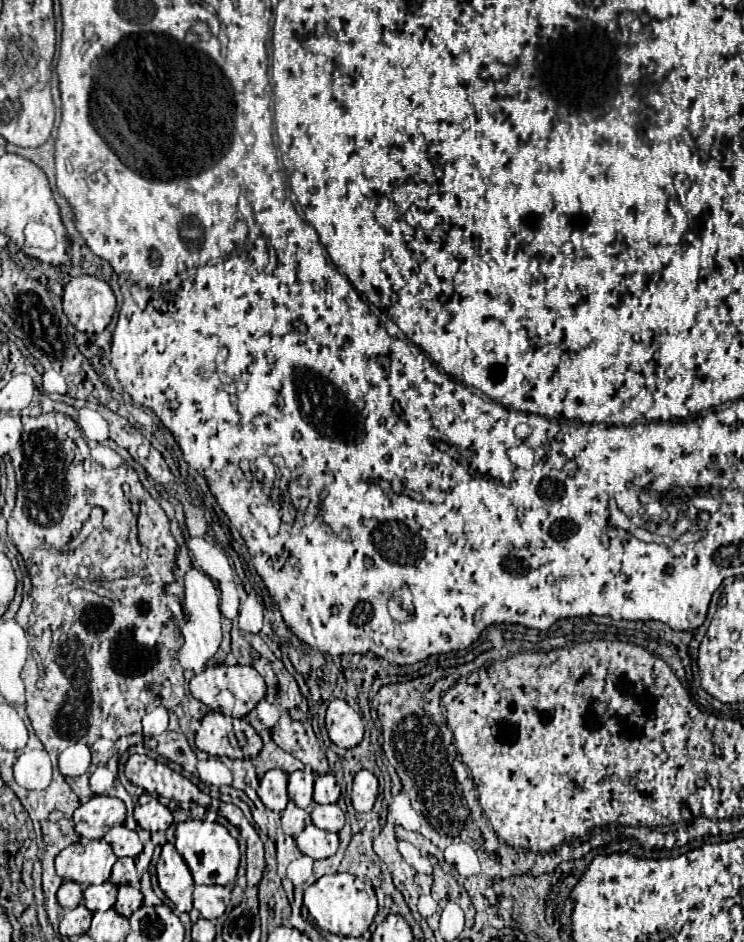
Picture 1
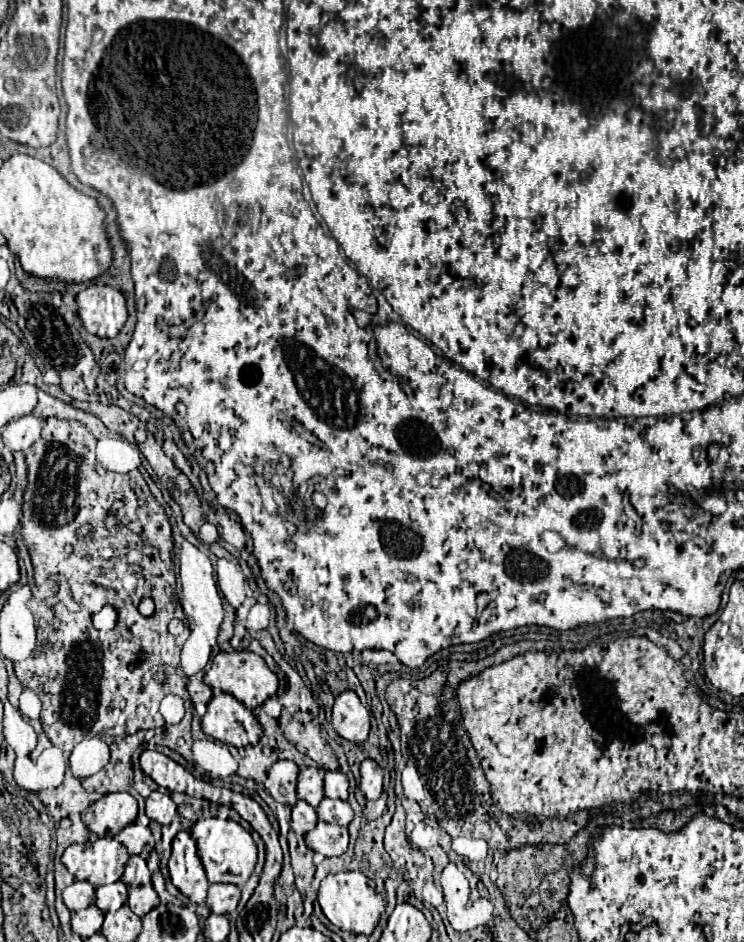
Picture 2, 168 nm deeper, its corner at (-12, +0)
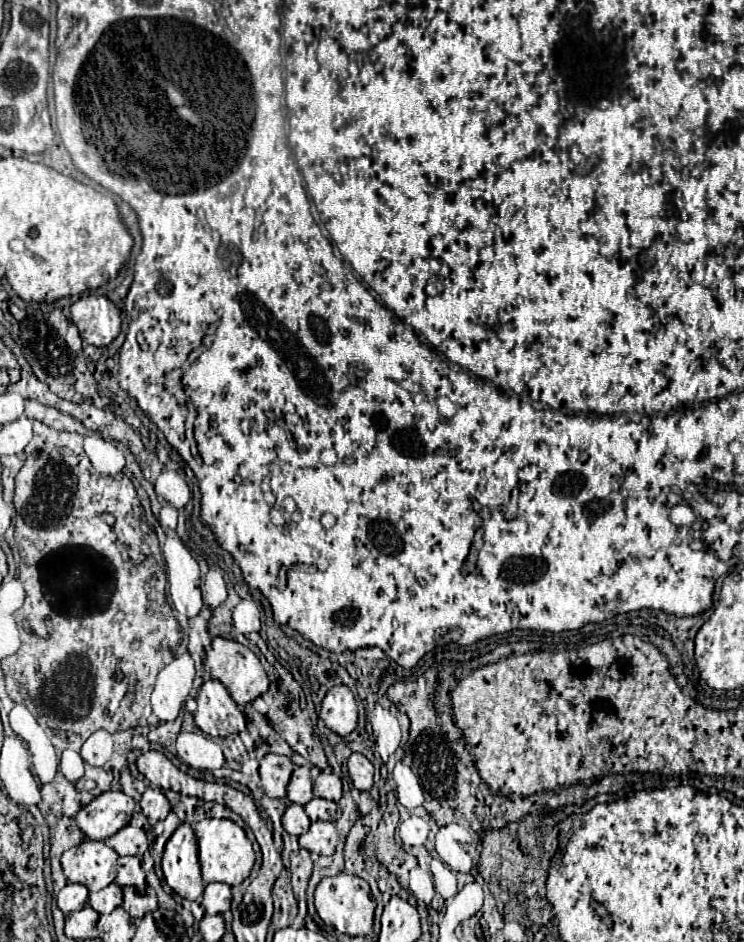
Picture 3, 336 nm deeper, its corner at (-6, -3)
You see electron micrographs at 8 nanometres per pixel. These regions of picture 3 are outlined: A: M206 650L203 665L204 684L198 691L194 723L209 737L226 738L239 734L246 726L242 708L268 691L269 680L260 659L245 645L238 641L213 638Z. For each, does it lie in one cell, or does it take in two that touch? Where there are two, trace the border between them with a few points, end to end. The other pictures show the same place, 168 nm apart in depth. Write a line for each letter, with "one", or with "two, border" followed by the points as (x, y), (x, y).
A: two, border (205, 680), (216, 679), (241, 709)

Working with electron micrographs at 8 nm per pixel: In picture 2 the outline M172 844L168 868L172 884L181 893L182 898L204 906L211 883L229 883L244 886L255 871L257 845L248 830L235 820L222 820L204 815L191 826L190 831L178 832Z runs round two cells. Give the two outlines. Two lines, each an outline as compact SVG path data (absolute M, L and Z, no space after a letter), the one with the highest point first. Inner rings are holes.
M204 815L191 826L191 836L196 841L200 860L204 865L207 880L210 883L229 883L244 886L255 871L257 862L257 845L248 830L235 820L222 820Z
M186 830L178 832L175 837L170 842L172 854L168 861L172 884L182 898L188 896L188 902L204 906L211 883L207 880L196 841L192 838L191 831Z

